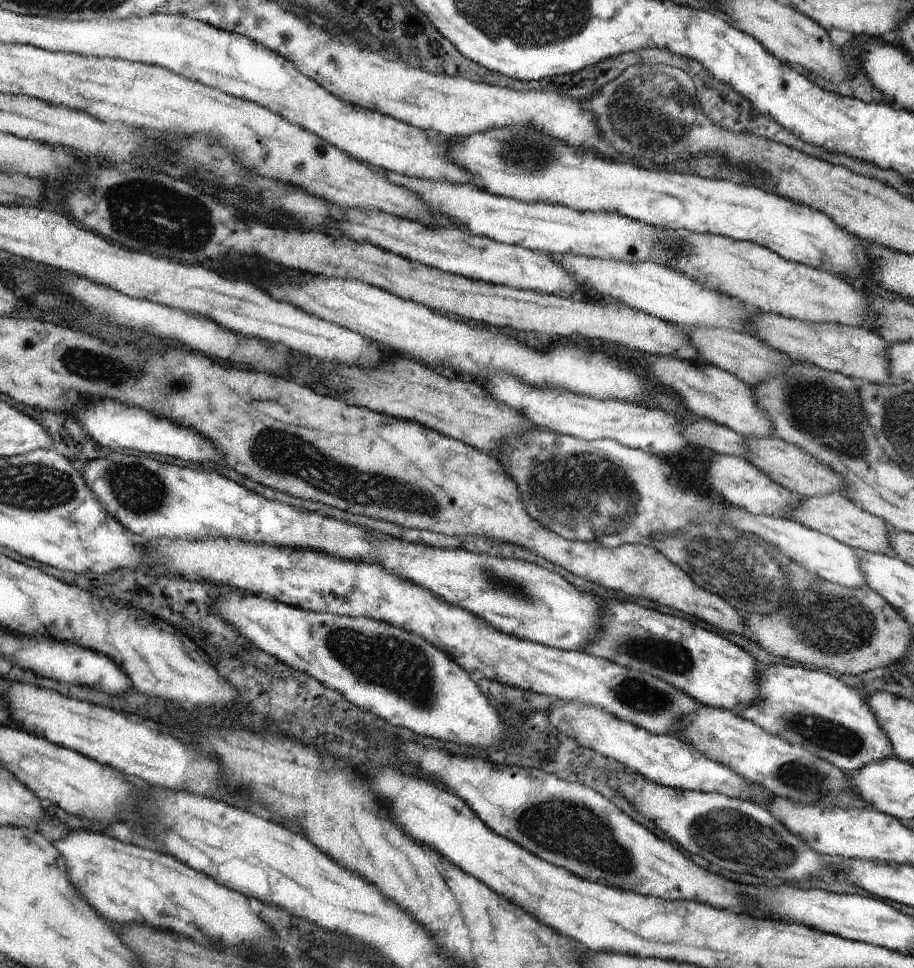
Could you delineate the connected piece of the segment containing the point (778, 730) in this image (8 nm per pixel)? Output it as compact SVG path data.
M784 664L767 666L764 680L764 698L760 704L753 704L748 710L742 711L740 715L758 723L764 730L772 734L784 737L790 744L802 745L806 750L814 753L817 757L827 760L830 764L837 766L841 771L854 772L860 767L864 767L865 764L872 763L890 757L893 754L893 748L890 746L889 738L886 733L882 730L882 727L878 724L877 716L874 714L871 706L864 697L850 685L847 685L839 677L833 676L832 674L826 673L824 670L809 670L808 666L788 666Z

